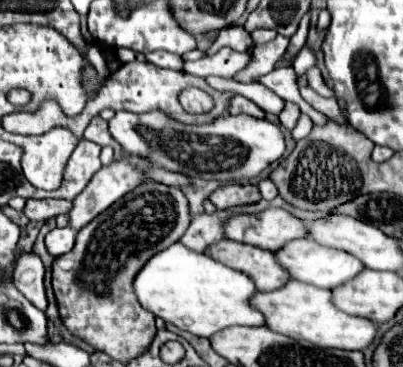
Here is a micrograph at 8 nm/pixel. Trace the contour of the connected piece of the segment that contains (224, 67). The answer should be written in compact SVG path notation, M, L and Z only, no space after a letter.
M224 46L214 56L206 56L196 62L184 62L184 72L206 78L206 76L222 76L232 78L236 72L244 70L252 60L250 52L234 52Z

